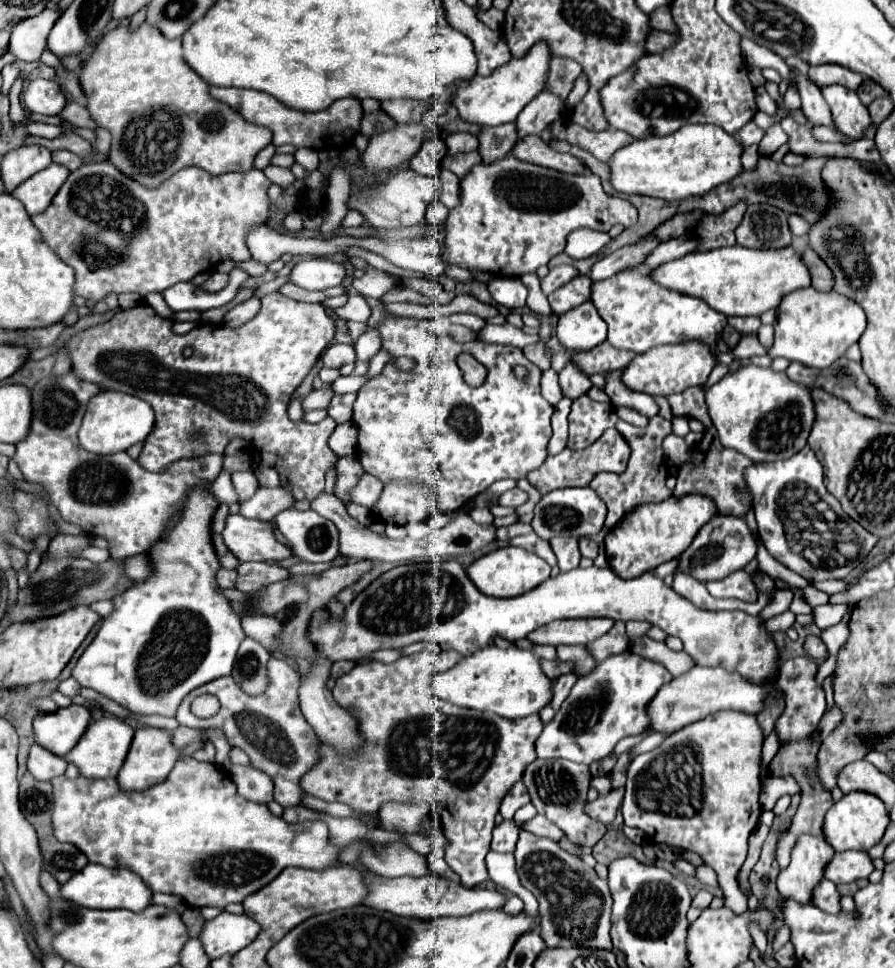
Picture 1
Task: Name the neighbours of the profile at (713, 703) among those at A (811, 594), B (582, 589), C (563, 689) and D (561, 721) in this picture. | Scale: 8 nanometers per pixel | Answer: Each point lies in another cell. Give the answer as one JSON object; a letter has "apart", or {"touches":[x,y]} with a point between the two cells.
{"A":"apart","B":{"touches":[735,672]},"C":"apart","D":{"touches":[649,701]}}

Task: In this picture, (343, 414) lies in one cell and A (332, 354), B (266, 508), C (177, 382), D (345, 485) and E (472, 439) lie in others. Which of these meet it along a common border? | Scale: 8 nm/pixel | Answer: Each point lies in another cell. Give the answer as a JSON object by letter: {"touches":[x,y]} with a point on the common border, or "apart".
{"A":"apart","B":"apart","C":{"touches":[333,419]},"D":"apart","E":{"touches":[352,406]}}

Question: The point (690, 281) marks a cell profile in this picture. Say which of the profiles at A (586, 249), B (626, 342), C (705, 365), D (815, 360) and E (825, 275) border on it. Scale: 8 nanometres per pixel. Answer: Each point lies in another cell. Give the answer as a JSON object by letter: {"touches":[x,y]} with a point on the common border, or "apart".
{"A":"apart","B":{"touches":[687,295]},"C":"apart","D":{"touches":[792,291]},"E":{"touches":[807,267]}}

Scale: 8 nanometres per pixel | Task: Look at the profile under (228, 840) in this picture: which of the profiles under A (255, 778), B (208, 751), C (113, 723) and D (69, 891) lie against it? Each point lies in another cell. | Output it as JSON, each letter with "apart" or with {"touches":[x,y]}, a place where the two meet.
{"A":{"touches":[241,795]},"B":{"touches":[201,761]},"C":{"touches":[96,778]},"D":{"touches":[128,869]}}

